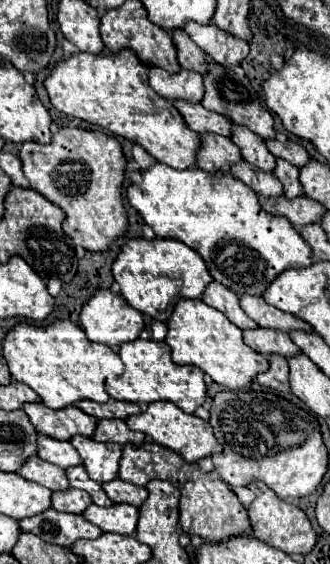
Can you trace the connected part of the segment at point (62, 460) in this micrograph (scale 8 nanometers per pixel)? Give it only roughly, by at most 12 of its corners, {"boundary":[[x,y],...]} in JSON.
{"boundary":[[39,435],[43,461],[61,469],[83,465],[69,441]]}

